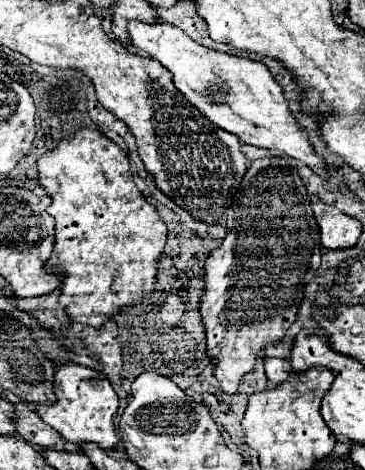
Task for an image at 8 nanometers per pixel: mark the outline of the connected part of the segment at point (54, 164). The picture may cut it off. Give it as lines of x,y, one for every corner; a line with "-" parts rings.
80,129
70,139
60,141
54,151
48,151
38,159
38,171
40,185
52,197
48,213
56,219
54,255
48,259
46,271
60,279
62,293
58,303
66,309
70,321
102,327
116,313
140,303
156,289
158,259
164,251
168,233
166,223
138,189
138,179
130,169
126,151
100,131

